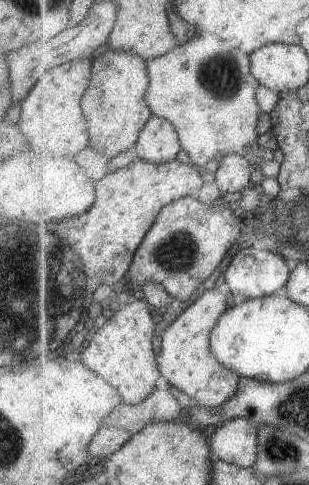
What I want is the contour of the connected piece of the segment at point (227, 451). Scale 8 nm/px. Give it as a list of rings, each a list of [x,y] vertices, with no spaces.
[[[234,418],[210,431],[214,458],[243,468],[255,467],[259,454],[259,427],[248,418]]]

